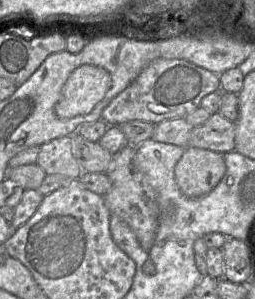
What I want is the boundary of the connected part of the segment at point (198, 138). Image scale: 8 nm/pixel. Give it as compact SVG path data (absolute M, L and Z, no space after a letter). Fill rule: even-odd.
M214 113L204 124L193 128L189 146L225 154L235 150L235 135L236 124Z

